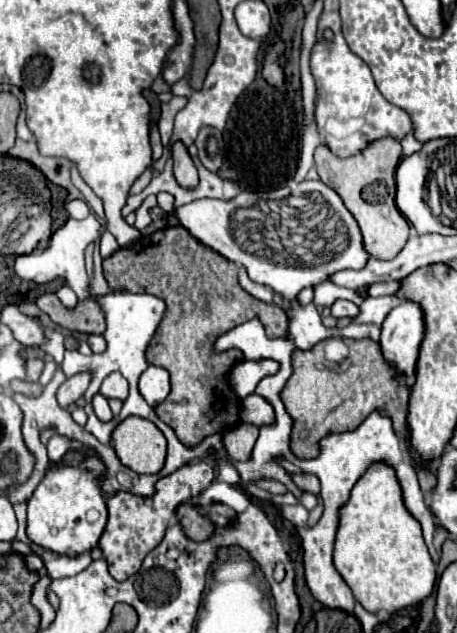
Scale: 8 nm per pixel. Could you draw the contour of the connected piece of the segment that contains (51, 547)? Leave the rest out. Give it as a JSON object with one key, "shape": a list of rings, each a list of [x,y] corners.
{"shape":[[[87,459],[81,467],[61,467],[47,471],[47,477],[39,483],[39,487],[33,491],[31,499],[27,501],[27,537],[43,547],[45,551],[53,551],[55,555],[67,555],[75,557],[83,551],[91,551],[107,523],[107,505],[101,493],[101,487],[97,483],[97,477],[103,473],[103,465],[99,459]]]}

